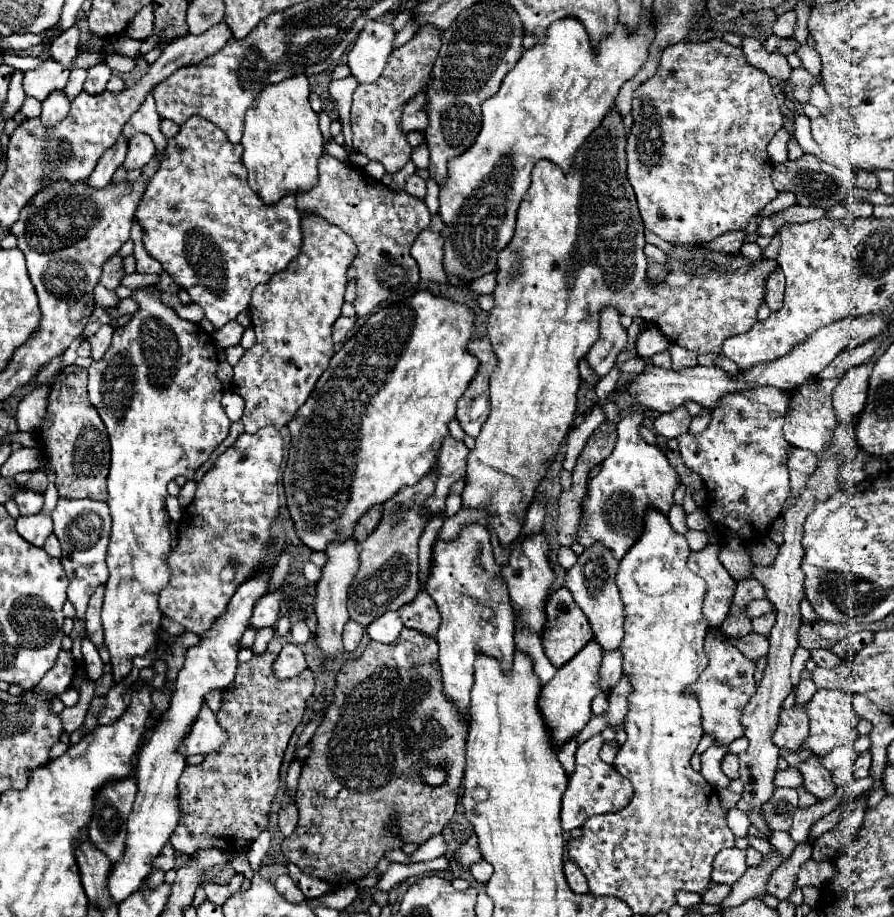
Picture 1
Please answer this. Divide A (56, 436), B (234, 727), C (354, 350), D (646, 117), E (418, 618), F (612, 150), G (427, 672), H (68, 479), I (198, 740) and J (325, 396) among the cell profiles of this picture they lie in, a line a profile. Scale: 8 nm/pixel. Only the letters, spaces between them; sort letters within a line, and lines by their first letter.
A H
B
C J
D
E
F
G
I

